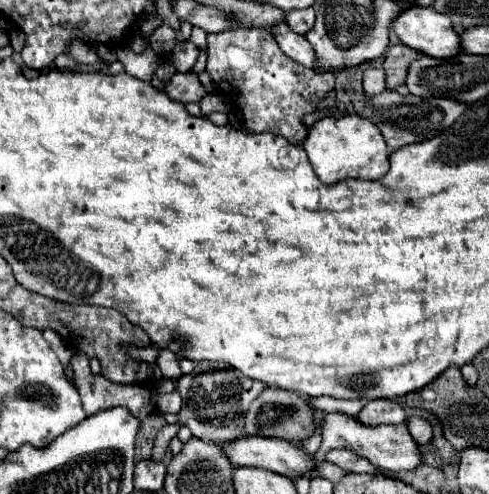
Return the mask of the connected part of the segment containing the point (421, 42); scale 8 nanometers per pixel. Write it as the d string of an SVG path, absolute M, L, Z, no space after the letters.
M409 8L395 22L393 30L399 40L431 58L457 58L461 50L461 36L453 30L451 18L429 8Z

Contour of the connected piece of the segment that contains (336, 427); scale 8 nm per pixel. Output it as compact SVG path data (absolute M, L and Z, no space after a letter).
M327 414L323 420L323 428L321 428L322 443L318 452L313 455L317 466L325 458L325 454L333 448L347 448L353 450L355 454L367 458L369 462L373 462L375 466L389 470L389 472L401 472L401 470L415 470L419 466L423 466L423 458L421 458L421 450L415 444L413 436L407 430L407 422L395 424L395 426L363 426L357 422L357 418L345 416L345 414Z

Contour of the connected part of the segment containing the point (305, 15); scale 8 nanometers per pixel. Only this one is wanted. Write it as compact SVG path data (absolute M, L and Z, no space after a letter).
M305 8L305 10L289 10L285 16L285 22L301 36L305 36L313 24L315 24L315 10L313 8Z

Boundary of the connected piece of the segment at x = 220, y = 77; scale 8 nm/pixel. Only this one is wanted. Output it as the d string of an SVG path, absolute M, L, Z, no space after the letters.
M237 26L231 32L207 34L207 72L211 74L217 88L233 88L231 92L235 92L235 104L239 106L249 132L273 132L287 138L293 144L303 144L307 136L307 128L301 124L301 116L313 112L317 102L321 102L327 96L327 92L335 86L335 74L305 70L305 66L285 56L277 42L271 38L271 32L265 32L263 28Z

